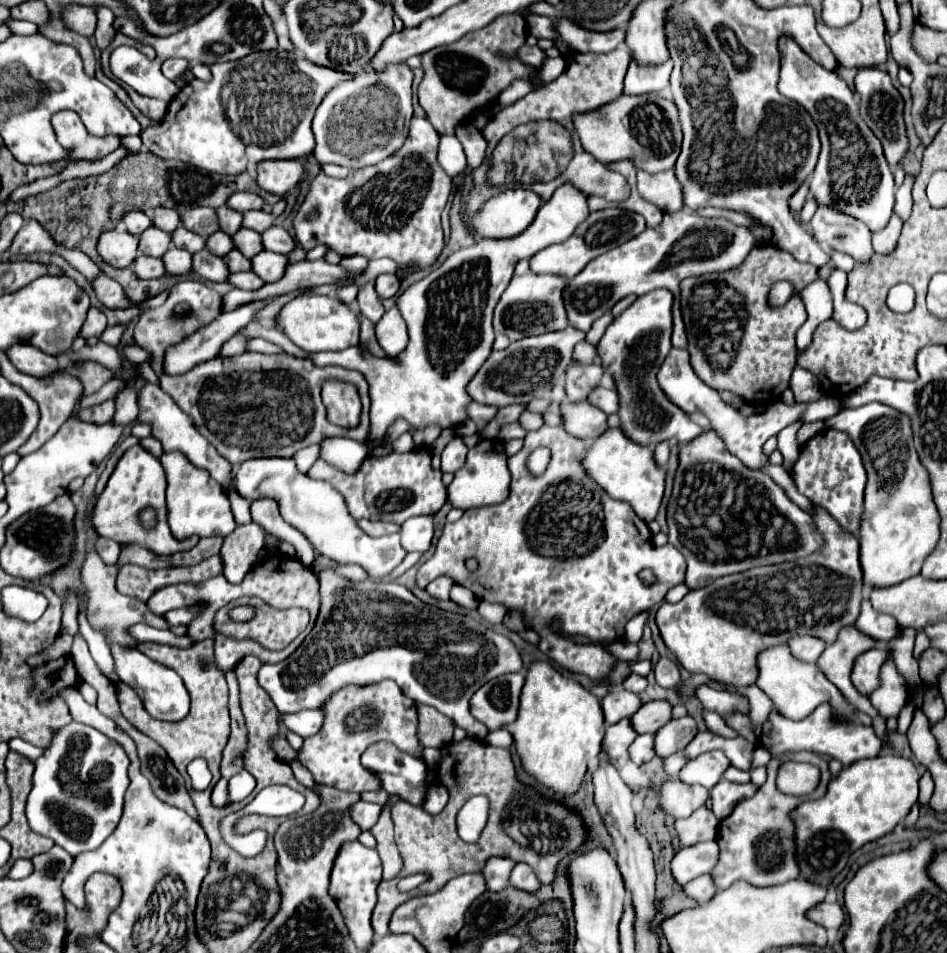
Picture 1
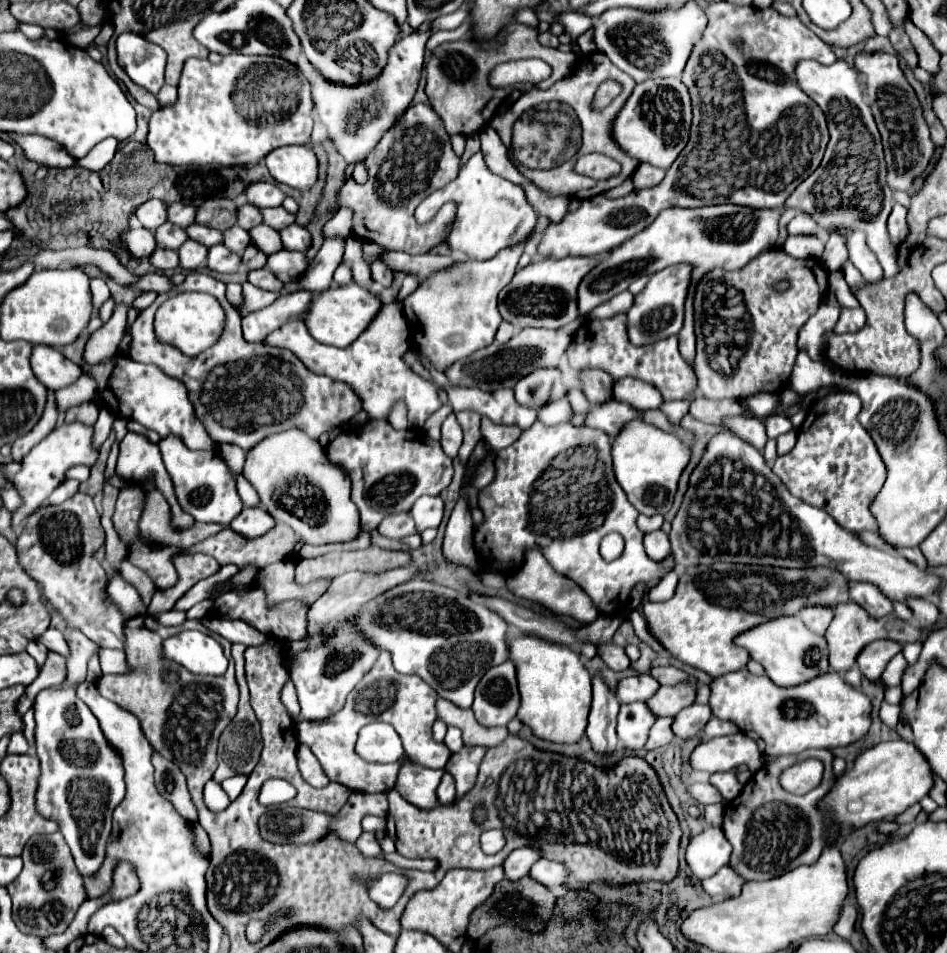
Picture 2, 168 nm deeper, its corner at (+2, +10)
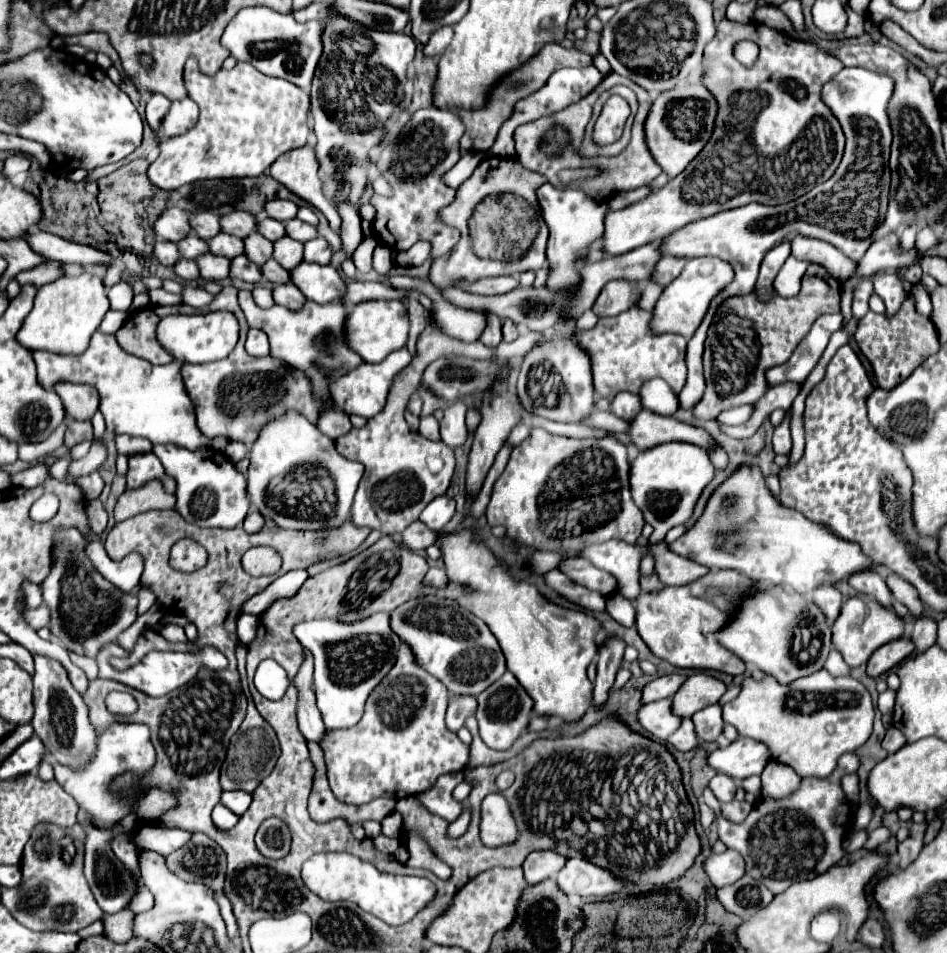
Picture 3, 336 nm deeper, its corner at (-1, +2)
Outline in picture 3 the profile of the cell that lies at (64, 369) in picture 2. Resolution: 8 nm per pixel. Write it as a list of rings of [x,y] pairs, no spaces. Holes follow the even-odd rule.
[[[57,382],[53,388],[57,396],[61,396],[65,412],[75,418],[91,418],[95,414],[97,406],[97,390],[89,384],[73,384],[73,382]]]

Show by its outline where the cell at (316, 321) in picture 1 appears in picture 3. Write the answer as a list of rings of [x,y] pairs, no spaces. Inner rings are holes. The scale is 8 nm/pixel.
[[[367,300],[355,304],[345,318],[345,342],[355,354],[363,358],[363,362],[381,362],[393,350],[403,348],[407,344],[407,332],[407,308],[399,300]]]

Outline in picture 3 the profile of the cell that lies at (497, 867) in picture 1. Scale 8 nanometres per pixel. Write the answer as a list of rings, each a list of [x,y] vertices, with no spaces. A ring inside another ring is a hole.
[[[551,850],[531,852],[523,862],[525,882],[529,886],[533,886],[545,878],[553,878],[557,874],[557,870],[561,870],[563,864],[565,864],[565,858],[557,852],[551,852]]]

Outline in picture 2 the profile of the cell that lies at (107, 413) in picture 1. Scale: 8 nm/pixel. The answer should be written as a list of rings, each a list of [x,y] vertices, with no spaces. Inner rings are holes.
[[[96,400],[92,402],[84,402],[80,406],[74,406],[66,412],[66,424],[70,422],[82,422],[86,426],[92,426],[98,418],[98,406],[96,406]]]

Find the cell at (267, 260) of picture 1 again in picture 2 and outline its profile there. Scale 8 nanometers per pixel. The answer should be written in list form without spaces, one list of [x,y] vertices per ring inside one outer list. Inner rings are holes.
[[[280,250],[272,256],[268,256],[266,268],[272,270],[282,282],[294,282],[302,278],[302,272],[306,272],[308,258],[304,252],[292,252],[292,250]]]

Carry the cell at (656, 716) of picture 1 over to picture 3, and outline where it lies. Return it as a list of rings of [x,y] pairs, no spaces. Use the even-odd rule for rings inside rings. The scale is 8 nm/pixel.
[[[699,672],[689,676],[681,688],[671,698],[671,710],[679,718],[691,718],[695,712],[715,704],[723,694],[727,686],[713,676]]]

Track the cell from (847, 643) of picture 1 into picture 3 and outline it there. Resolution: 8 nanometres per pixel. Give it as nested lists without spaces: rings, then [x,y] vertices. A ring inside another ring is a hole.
[[[855,596],[855,598],[849,598],[843,604],[841,614],[835,620],[831,632],[833,632],[833,644],[841,652],[843,660],[851,668],[857,668],[857,666],[865,664],[869,660],[869,656],[879,646],[883,646],[887,642],[893,642],[897,638],[903,638],[905,636],[905,624],[903,624],[903,620],[893,610],[889,610],[889,614],[885,614],[885,608],[877,606],[877,602],[863,600],[863,598]]]

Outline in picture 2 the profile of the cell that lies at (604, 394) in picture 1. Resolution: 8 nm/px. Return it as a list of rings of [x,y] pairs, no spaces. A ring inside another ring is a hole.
[[[622,378],[614,382],[614,398],[632,404],[636,410],[658,410],[662,406],[662,394],[654,386],[634,378]]]

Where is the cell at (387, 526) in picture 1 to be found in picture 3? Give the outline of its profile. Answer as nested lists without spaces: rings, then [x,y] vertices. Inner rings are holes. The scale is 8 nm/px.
[[[419,520],[411,522],[401,536],[403,536],[403,544],[413,552],[423,552],[427,546],[431,546],[437,540],[437,534],[431,532],[427,526],[423,526],[423,522]]]

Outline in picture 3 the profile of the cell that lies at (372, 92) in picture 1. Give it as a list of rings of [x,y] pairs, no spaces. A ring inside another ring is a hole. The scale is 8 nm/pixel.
[[[443,26],[443,28],[441,28],[441,30],[437,30],[435,34],[431,34],[429,42],[427,42],[427,44],[425,44],[425,48],[423,48],[423,54],[425,54],[425,56],[443,54],[443,52],[445,52],[445,48],[449,46],[451,38],[453,38],[453,28],[451,28],[451,26]]]

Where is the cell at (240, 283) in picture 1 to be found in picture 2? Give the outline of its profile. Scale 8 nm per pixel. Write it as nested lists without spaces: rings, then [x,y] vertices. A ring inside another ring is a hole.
[[[260,268],[260,270],[252,270],[250,274],[248,274],[248,280],[254,284],[254,286],[258,286],[258,288],[262,288],[262,290],[272,290],[272,292],[278,292],[278,290],[282,290],[282,282],[278,282],[278,278],[274,278],[274,274],[270,274],[270,270],[266,270],[266,268]]]

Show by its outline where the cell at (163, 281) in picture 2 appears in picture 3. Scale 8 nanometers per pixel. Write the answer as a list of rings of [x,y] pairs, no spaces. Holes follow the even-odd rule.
[[[185,286],[183,292],[181,292],[181,300],[183,304],[189,304],[189,306],[195,306],[195,308],[201,308],[205,304],[209,304],[213,300],[213,294],[201,290],[201,288],[193,288],[193,286]]]

